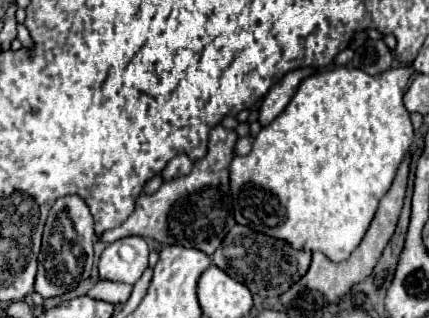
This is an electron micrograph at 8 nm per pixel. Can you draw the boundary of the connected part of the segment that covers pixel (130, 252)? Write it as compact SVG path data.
M140 236L120 238L102 252L98 274L102 280L134 284L148 266L148 244Z

